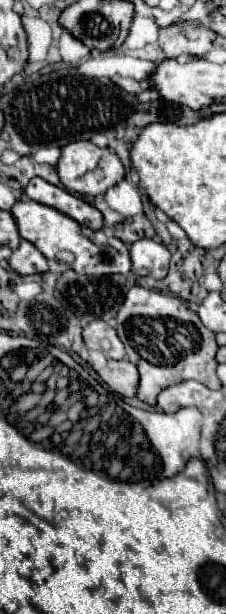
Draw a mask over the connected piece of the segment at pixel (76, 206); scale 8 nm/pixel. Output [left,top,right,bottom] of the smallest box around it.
[25,177,103,231]

